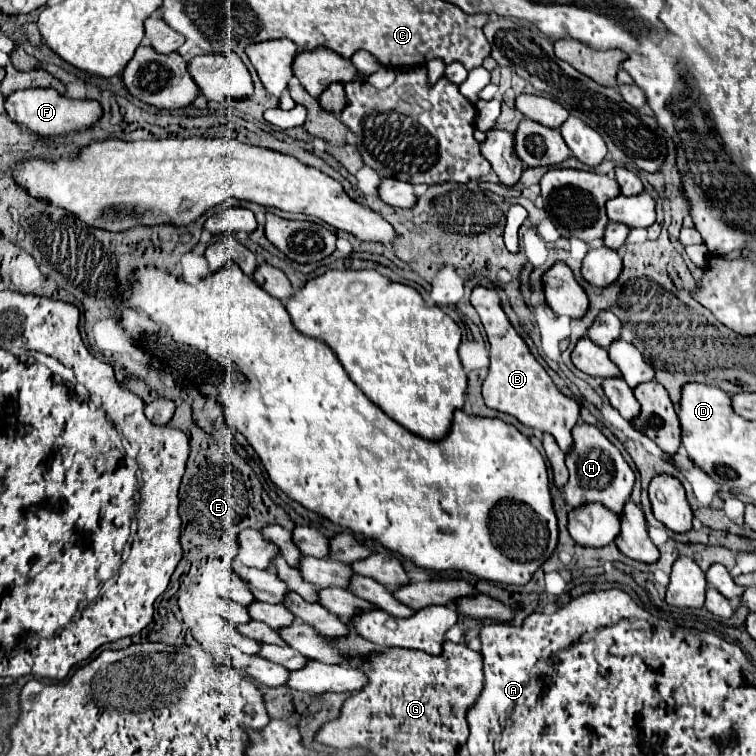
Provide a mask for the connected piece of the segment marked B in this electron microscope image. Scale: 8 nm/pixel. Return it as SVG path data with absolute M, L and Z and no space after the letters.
M482 285L474 287L470 301L480 315L482 325L488 335L488 341L490 341L490 371L482 385L482 395L484 395L486 405L500 407L500 411L510 413L512 417L516 417L522 425L526 425L530 429L550 433L564 453L570 451L570 447L574 443L572 427L578 421L580 405L574 399L570 399L558 391L558 387L552 383L546 369L536 361L536 357L528 349L528 345L522 341L522 337L510 325L508 317L504 315L504 311L500 307L500 299L492 289L486 289Z

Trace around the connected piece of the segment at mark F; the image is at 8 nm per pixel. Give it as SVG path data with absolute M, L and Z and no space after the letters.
M54 89L16 91L6 99L6 111L18 125L24 125L26 129L42 137L60 137L68 133L78 133L78 131L90 129L102 117L102 107L98 101L70 99L70 97L60 95Z

